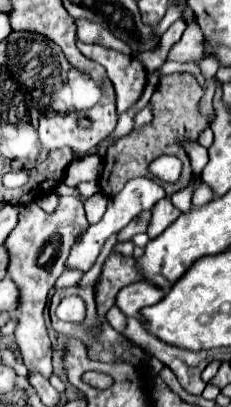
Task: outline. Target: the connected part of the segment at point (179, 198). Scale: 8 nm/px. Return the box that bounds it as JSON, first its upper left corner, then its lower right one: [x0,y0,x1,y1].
[171,178,199,212]

